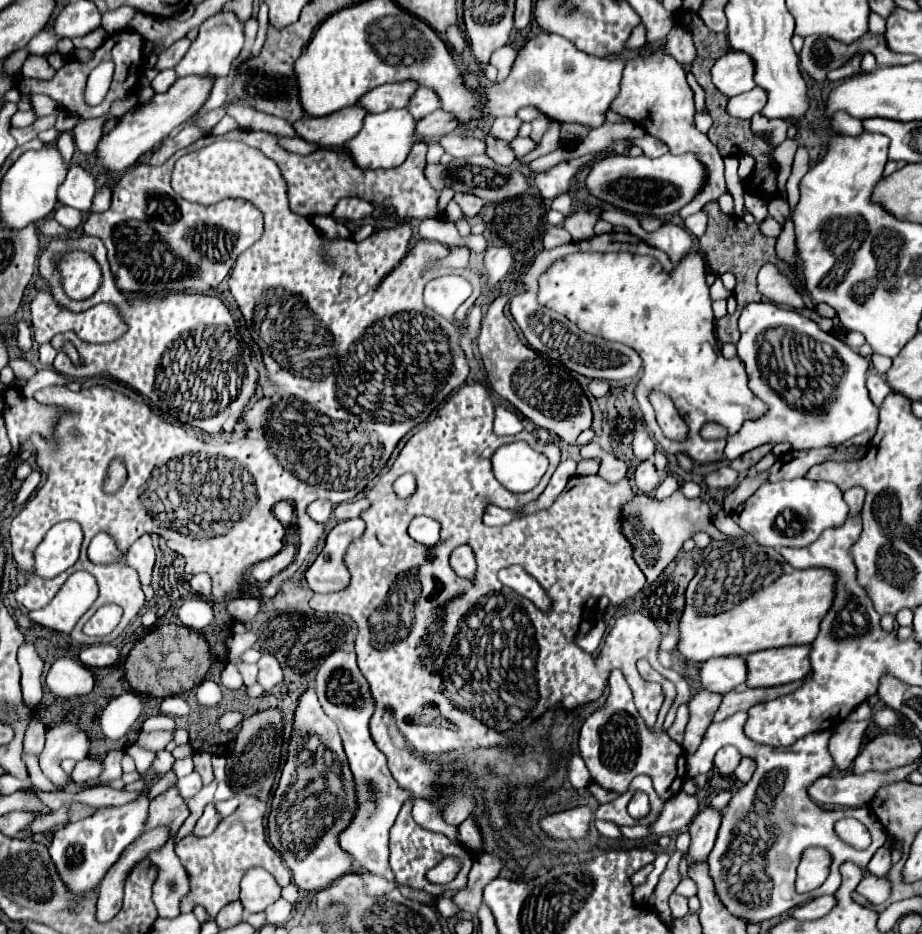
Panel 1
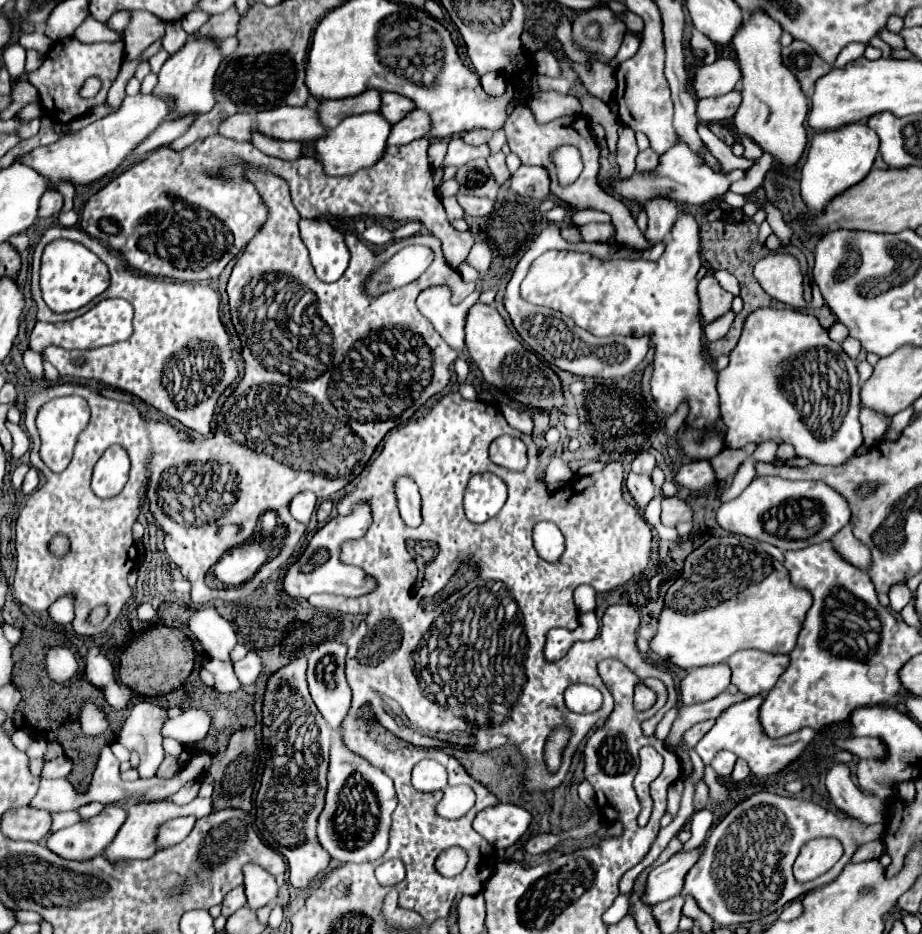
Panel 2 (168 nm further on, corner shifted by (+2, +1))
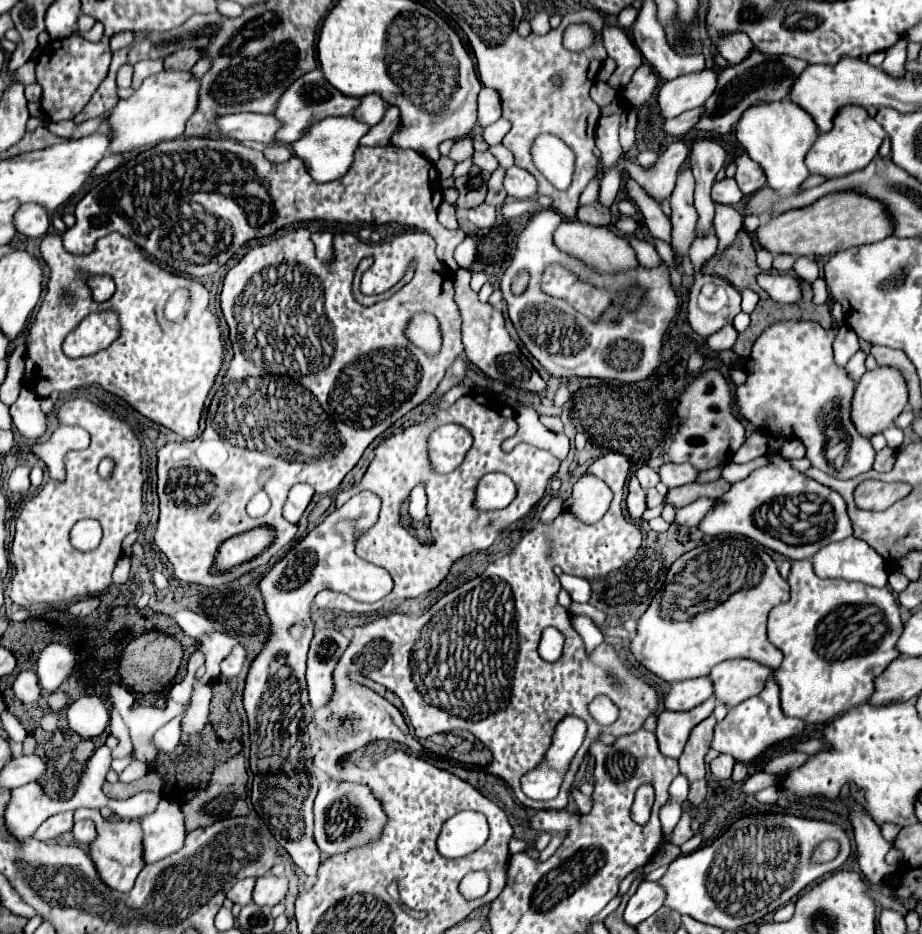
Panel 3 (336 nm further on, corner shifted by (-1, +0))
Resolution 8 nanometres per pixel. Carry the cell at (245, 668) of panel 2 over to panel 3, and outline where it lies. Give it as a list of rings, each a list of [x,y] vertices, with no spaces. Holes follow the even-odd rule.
[[[235,646],[233,652],[221,662],[221,672],[223,672],[223,676],[227,676],[227,678],[235,678],[235,676],[241,672],[245,660],[247,660],[247,652],[245,652],[245,648],[243,648],[243,646]]]

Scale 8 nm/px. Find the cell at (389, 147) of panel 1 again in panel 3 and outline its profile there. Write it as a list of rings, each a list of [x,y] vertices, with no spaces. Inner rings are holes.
[[[333,116],[333,118],[325,118],[323,122],[319,122],[319,126],[311,128],[311,132],[307,132],[299,142],[291,144],[291,150],[297,158],[303,160],[303,164],[307,166],[307,172],[313,176],[315,182],[333,182],[337,178],[343,178],[353,160],[355,160],[355,150],[359,148],[359,140],[371,130],[371,126],[367,126],[365,122],[359,122],[353,116]]]

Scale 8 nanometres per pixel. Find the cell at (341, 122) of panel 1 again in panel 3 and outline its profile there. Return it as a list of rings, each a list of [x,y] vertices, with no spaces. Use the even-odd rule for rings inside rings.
[[[229,114],[219,118],[221,136],[233,140],[257,140],[263,144],[275,142],[275,134],[283,124],[275,114]]]

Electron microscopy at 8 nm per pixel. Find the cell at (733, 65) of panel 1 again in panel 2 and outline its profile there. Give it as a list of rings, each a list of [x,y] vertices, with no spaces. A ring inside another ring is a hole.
[[[720,57],[710,65],[696,67],[690,79],[690,87],[696,99],[704,99],[730,93],[738,81],[740,81],[738,63],[730,57]]]

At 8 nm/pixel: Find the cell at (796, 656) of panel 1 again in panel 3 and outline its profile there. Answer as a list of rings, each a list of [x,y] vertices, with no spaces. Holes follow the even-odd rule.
[[[747,658],[725,660],[717,664],[711,674],[715,682],[715,696],[727,706],[735,706],[751,696],[757,696],[765,688],[765,682],[773,676],[773,670]]]

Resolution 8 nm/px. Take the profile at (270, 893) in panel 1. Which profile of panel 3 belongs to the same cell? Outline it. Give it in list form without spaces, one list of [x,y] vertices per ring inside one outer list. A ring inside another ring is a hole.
[[[267,874],[257,880],[253,890],[253,902],[257,906],[275,906],[285,898],[285,892],[287,892],[287,878]]]

